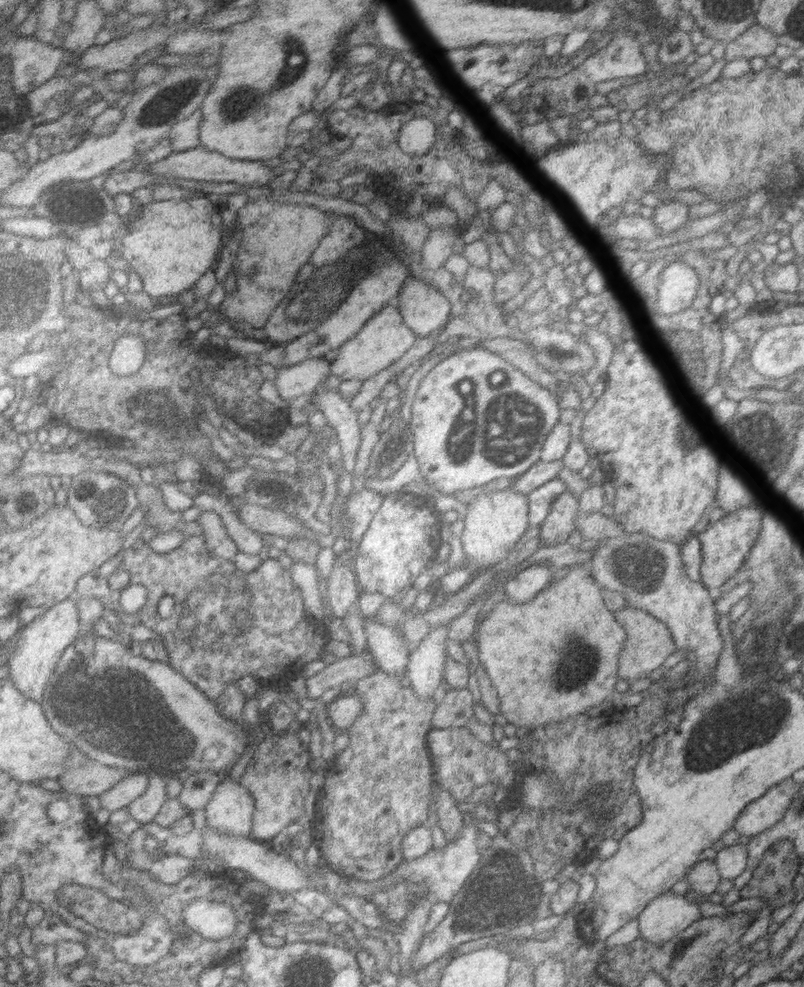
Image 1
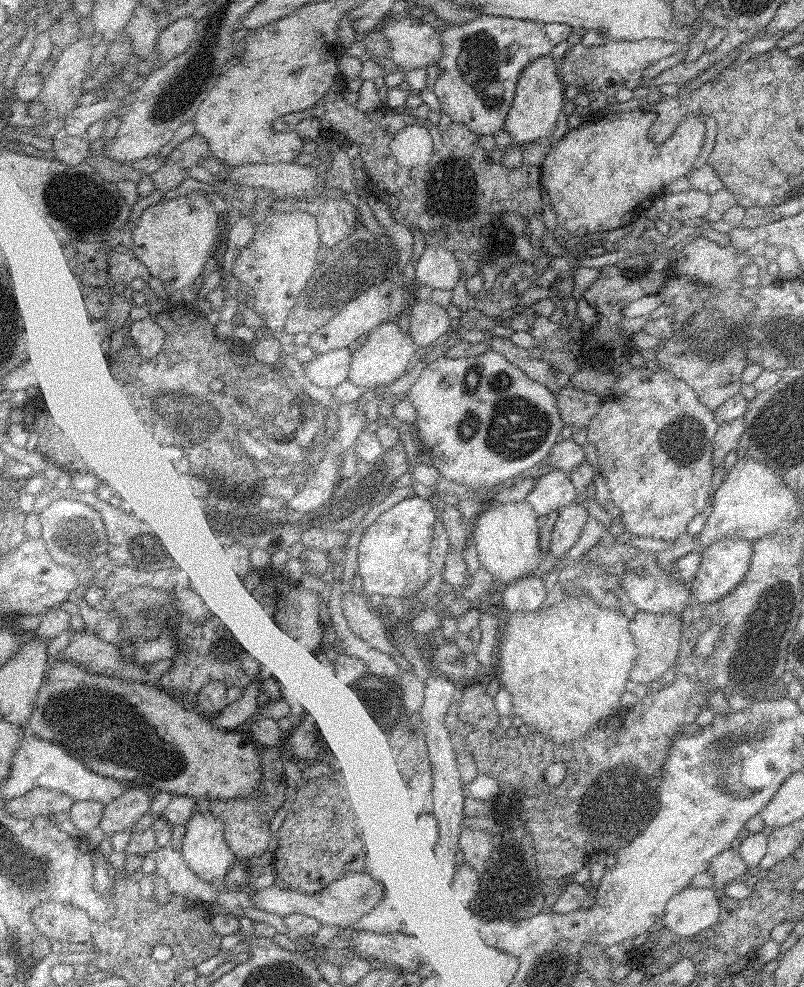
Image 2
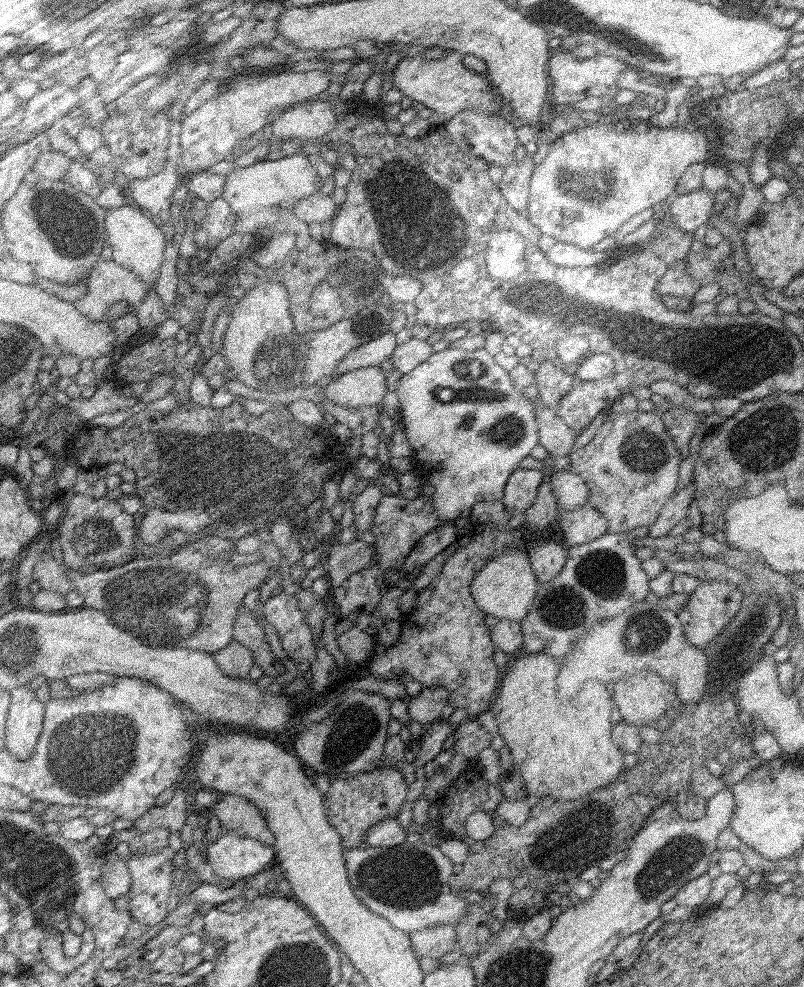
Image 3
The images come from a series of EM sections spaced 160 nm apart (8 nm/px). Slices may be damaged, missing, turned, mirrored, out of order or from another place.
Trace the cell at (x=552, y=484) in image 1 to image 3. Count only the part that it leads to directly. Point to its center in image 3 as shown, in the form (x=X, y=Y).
(x=521, y=490)

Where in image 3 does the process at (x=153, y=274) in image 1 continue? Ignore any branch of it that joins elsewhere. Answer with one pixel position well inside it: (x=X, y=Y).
(x=138, y=244)

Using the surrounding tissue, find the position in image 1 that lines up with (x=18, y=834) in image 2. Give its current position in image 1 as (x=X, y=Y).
(x=35, y=823)

